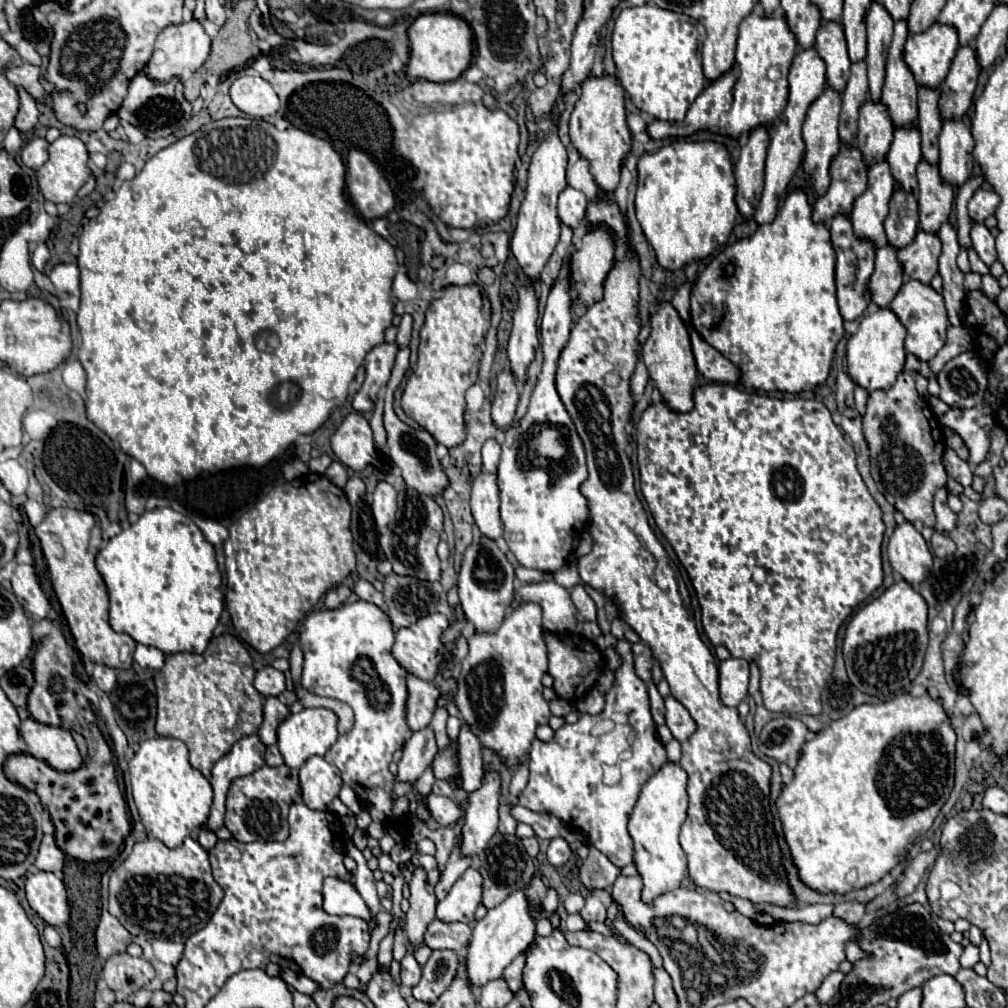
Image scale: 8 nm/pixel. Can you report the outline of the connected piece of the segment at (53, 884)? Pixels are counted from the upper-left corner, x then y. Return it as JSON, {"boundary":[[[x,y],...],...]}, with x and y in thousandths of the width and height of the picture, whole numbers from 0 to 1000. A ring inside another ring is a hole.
{"boundary":[[[35,864],[25,872],[25,886],[29,898],[43,910],[49,918],[64,918],[68,914],[66,882],[63,872],[53,866]]]}

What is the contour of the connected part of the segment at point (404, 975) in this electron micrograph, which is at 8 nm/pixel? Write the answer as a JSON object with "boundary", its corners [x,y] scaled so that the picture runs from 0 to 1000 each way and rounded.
{"boundary":[[[404,945],[398,953],[398,977],[410,981],[410,977],[414,977],[416,971],[418,971],[418,959],[412,953],[410,945]]]}

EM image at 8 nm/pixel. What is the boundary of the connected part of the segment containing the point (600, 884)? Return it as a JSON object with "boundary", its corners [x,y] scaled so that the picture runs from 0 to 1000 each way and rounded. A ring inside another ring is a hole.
{"boundary":[[[584,838],[584,848],[578,854],[574,862],[574,874],[584,884],[588,882],[602,882],[608,878],[608,874],[616,868],[614,860],[610,860],[598,846],[588,842]]]}

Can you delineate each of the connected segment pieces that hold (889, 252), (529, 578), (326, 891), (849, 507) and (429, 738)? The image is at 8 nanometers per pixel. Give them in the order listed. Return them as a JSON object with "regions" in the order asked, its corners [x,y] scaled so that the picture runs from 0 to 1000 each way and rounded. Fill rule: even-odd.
{"regions":[[[[884,243],[870,247],[868,251],[868,269],[862,277],[862,291],[864,299],[870,305],[882,305],[890,289],[894,287],[898,275],[896,267],[890,259],[890,249]]],[[[513,563],[511,570],[517,578],[533,578],[533,576],[547,576],[549,570],[547,568],[537,568],[537,566],[529,566],[529,564],[521,564],[521,563]]],[[[322,872],[320,876],[320,902],[328,908],[352,908],[366,914],[366,900],[354,882],[340,872]]],[[[697,382],[697,384],[691,384],[689,386],[689,404],[688,408],[684,410],[670,410],[666,408],[658,398],[652,400],[652,402],[646,402],[642,404],[642,408],[638,410],[636,418],[632,420],[632,451],[634,451],[634,471],[636,471],[636,489],[644,501],[644,507],[652,519],[652,523],[656,525],[656,529],[662,533],[662,537],[666,539],[668,547],[672,549],[676,561],[682,564],[684,572],[686,572],[686,578],[688,578],[688,584],[691,588],[691,594],[693,594],[693,600],[695,600],[695,616],[697,616],[697,626],[699,630],[703,632],[703,636],[711,642],[711,640],[717,640],[723,644],[725,652],[731,652],[731,654],[739,654],[743,658],[751,658],[753,660],[753,666],[755,666],[755,689],[757,689],[757,699],[763,703],[763,705],[769,705],[769,707],[779,707],[779,709],[785,709],[785,707],[791,707],[791,709],[813,709],[814,707],[814,684],[818,682],[818,676],[824,672],[826,668],[826,658],[828,658],[828,644],[830,644],[830,626],[834,622],[834,618],[846,608],[846,604],[856,598],[860,592],[864,592],[864,588],[874,582],[876,578],[876,564],[874,564],[874,539],[876,539],[876,531],[878,531],[878,519],[874,515],[874,505],[872,501],[868,499],[868,495],[864,493],[864,489],[860,487],[852,467],[850,467],[850,459],[848,459],[848,447],[844,441],[840,441],[836,430],[828,424],[826,416],[824,416],[824,410],[822,406],[809,396],[799,396],[796,394],[788,394],[784,396],[772,396],[761,393],[760,391],[741,390],[733,384],[727,384],[727,382]]],[[[422,721],[408,729],[408,733],[400,741],[400,751],[396,755],[396,775],[412,777],[418,767],[428,759],[430,751],[434,749],[434,737],[432,727],[428,721]]]]}

